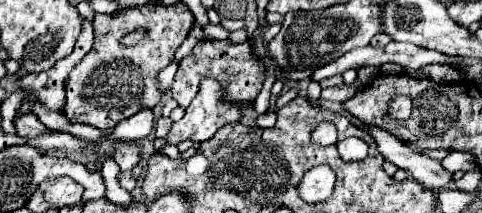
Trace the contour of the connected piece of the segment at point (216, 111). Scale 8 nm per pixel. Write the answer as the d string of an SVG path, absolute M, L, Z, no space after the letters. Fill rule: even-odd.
M206 78L200 84L198 96L186 108L182 120L172 124L166 136L166 144L178 144L180 140L204 142L216 134L224 124L236 122L240 118L240 104L228 104L222 100L220 82Z

